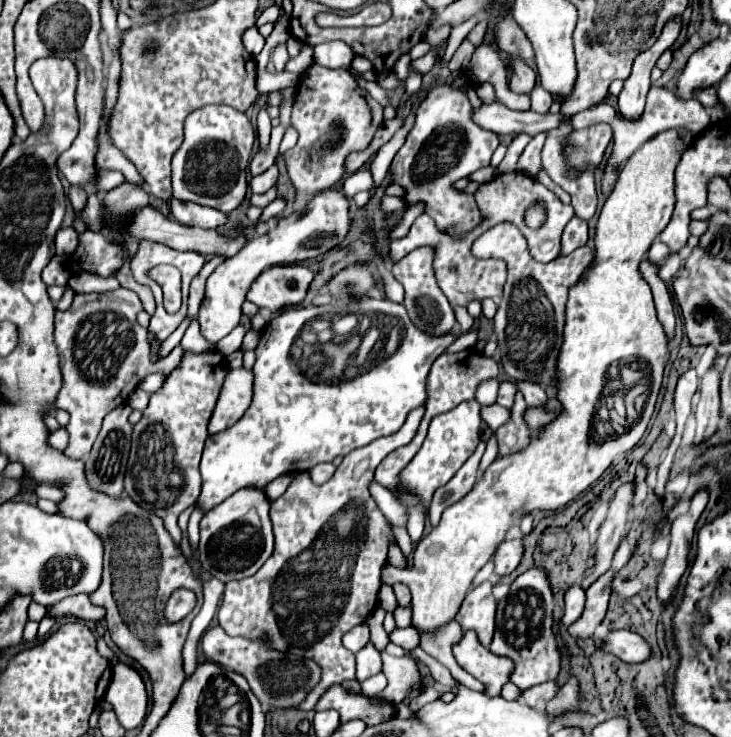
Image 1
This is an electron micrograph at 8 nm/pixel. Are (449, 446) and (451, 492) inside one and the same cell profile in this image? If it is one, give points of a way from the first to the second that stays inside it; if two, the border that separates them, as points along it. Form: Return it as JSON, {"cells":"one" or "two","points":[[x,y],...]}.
{"cells":"two","points":[[427,510],[430,508],[434,493],[455,476],[463,467],[463,464],[475,453],[482,439]]}

